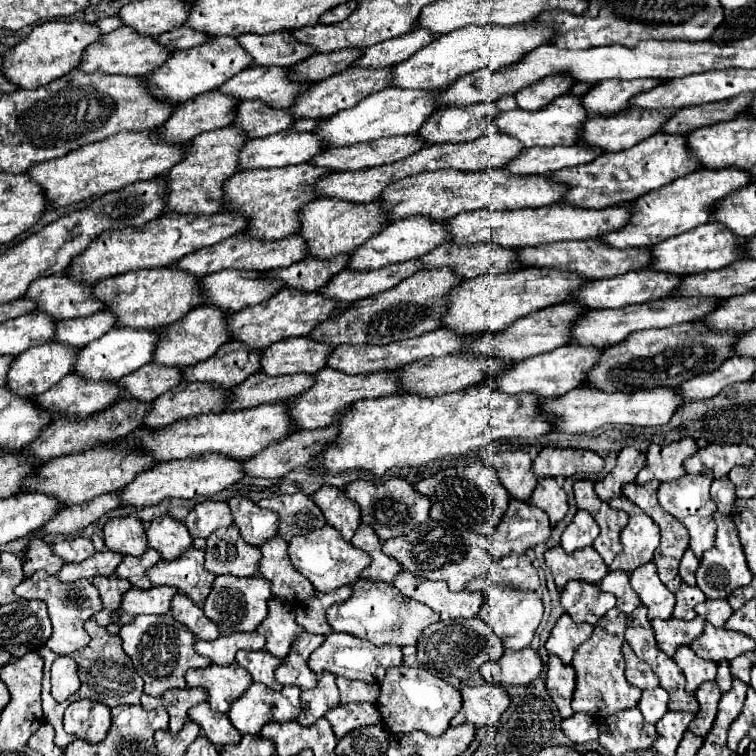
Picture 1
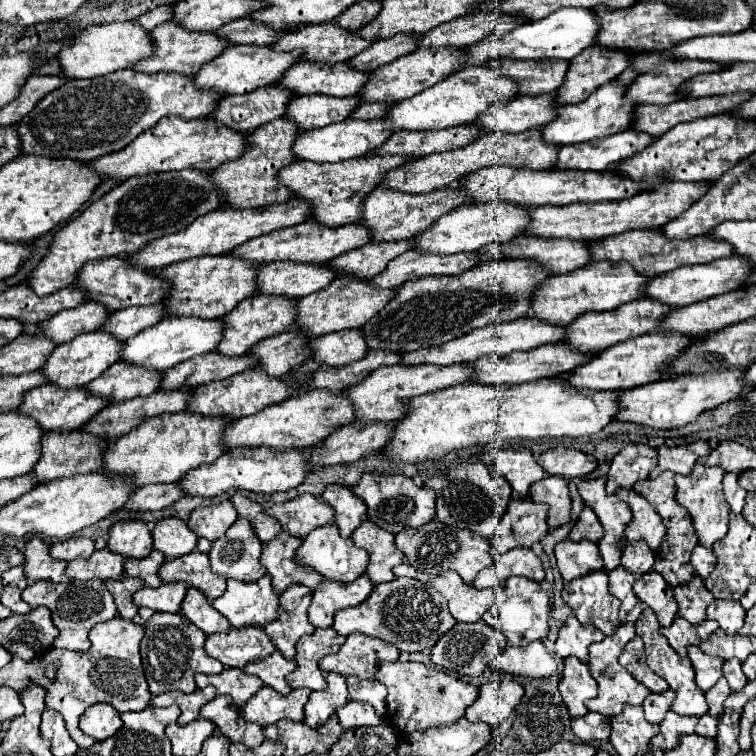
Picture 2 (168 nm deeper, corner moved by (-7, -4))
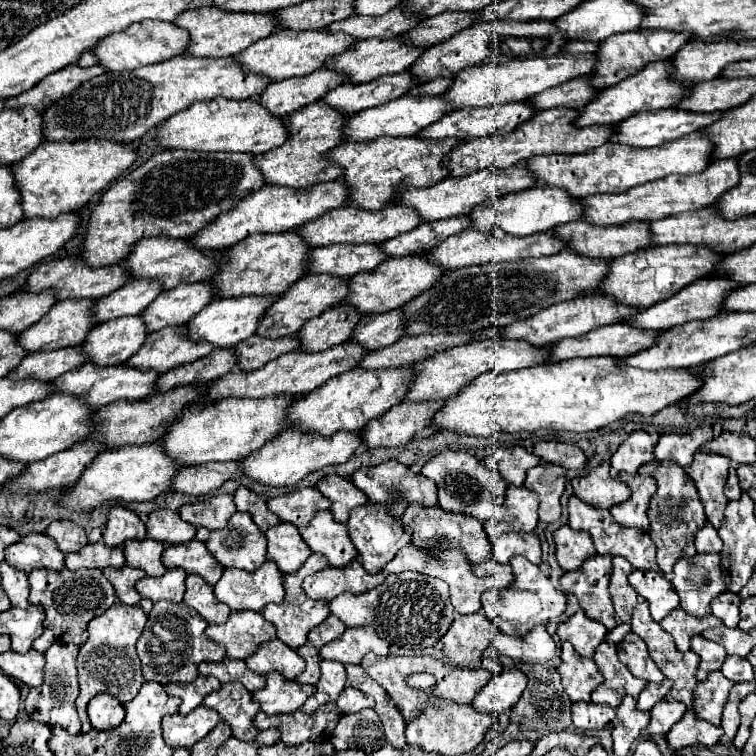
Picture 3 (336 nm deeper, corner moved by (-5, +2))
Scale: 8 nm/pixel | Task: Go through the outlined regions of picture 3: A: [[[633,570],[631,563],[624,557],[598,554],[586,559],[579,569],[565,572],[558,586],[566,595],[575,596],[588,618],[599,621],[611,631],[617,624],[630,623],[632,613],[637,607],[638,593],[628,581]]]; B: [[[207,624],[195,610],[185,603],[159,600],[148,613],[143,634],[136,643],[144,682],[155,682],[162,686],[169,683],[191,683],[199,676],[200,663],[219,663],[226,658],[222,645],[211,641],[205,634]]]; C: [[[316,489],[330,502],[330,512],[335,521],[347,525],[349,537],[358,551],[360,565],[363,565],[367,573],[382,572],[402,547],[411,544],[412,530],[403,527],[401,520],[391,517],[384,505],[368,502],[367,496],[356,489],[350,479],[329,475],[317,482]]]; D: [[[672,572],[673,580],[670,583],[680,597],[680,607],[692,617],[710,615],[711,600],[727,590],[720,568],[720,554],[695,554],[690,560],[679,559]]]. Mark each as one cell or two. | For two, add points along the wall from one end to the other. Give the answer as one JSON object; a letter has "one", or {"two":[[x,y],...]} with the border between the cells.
{"A":{"two":[[612,556],[608,590],[614,607],[614,619],[617,623]]},"B":"one","C":{"two":[[368,502],[355,506],[348,514],[346,524]]},"D":"one"}

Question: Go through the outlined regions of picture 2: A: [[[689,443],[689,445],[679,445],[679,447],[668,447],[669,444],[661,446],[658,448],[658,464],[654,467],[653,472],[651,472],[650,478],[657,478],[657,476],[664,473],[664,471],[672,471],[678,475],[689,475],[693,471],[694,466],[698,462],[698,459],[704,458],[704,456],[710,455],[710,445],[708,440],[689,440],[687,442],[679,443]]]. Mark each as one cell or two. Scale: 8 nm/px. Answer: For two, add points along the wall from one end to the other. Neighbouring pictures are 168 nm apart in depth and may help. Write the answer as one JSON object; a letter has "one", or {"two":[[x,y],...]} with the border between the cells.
{"A":"one"}

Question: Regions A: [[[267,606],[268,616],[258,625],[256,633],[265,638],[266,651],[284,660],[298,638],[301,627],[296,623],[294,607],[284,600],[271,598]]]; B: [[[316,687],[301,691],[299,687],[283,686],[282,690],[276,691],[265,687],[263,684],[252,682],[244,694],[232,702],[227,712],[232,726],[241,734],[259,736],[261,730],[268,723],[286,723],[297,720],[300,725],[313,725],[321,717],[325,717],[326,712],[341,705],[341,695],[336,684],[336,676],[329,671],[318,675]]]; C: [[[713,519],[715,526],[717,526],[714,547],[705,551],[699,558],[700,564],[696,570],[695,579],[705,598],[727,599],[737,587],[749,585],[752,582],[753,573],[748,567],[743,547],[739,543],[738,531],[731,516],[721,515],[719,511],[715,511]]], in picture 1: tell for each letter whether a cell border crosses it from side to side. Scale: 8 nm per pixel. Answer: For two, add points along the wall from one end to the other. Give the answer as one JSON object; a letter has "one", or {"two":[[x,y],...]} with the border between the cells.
{"A":"one","B":{"two":[[301,691],[300,709],[296,717],[297,719]]},"C":"one"}

